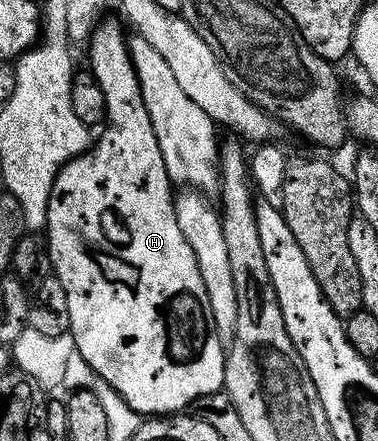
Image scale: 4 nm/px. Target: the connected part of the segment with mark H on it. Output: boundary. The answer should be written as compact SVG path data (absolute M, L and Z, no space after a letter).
M108 16L102 17L93 34L89 37L88 69L92 70L95 80L99 80L99 88L103 88L103 96L107 100L107 112L101 139L92 143L91 149L79 158L73 158L55 176L55 184L51 188L51 200L47 204L47 220L44 233L49 243L49 259L53 265L52 273L63 284L63 292L67 292L67 312L69 313L69 333L73 335L75 354L80 357L106 386L115 388L122 400L136 414L142 416L172 416L186 408L192 407L204 394L213 394L225 384L226 347L215 332L215 320L211 316L211 304L207 300L207 288L203 284L203 276L199 274L199 264L195 260L195 252L187 242L187 236L179 230L179 220L175 216L173 199L174 183L169 181L169 173L163 164L163 152L159 152L159 140L155 140L155 132L151 128L151 116L147 116L147 104L143 104L143 96L139 88L139 76L133 67L129 55L129 43L126 38L126 27Z

